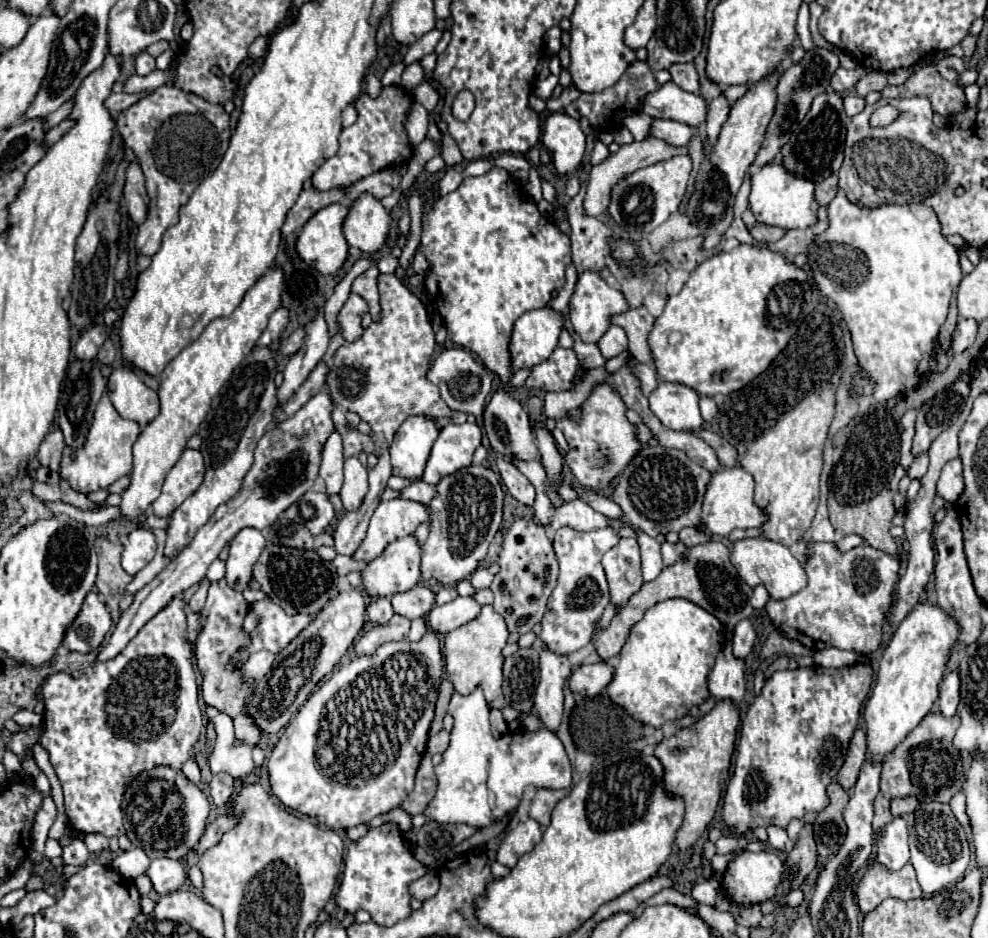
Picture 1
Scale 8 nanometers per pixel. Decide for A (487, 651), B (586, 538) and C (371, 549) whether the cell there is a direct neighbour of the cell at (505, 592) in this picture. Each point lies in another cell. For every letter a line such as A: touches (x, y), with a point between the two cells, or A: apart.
A: touches (501, 617)
B: touches (557, 577)
C: apart

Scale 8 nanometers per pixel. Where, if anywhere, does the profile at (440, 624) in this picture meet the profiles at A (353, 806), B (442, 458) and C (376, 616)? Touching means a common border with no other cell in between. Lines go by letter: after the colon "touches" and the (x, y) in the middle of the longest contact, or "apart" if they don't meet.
A: touches (435, 634)
B: apart
C: apart

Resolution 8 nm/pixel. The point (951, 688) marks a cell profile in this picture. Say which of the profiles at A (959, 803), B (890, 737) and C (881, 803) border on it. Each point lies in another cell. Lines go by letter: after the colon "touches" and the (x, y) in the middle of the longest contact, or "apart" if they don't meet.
A: apart
B: touches (938, 690)
C: touches (943, 715)

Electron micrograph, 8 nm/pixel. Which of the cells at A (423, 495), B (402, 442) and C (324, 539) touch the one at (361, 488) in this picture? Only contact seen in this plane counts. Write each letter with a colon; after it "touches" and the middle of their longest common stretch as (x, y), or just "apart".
A: apart
B: apart
C: apart

